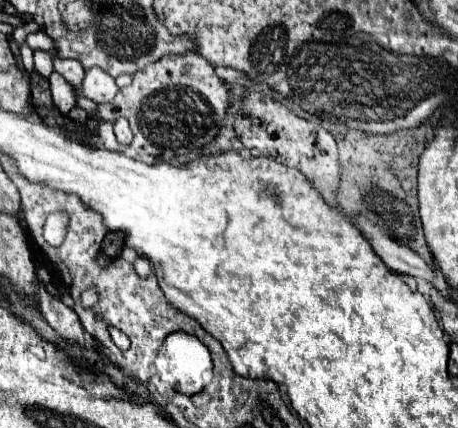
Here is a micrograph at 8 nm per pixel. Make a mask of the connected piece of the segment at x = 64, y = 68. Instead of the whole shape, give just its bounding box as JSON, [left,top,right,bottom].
[53,57,83,89]

